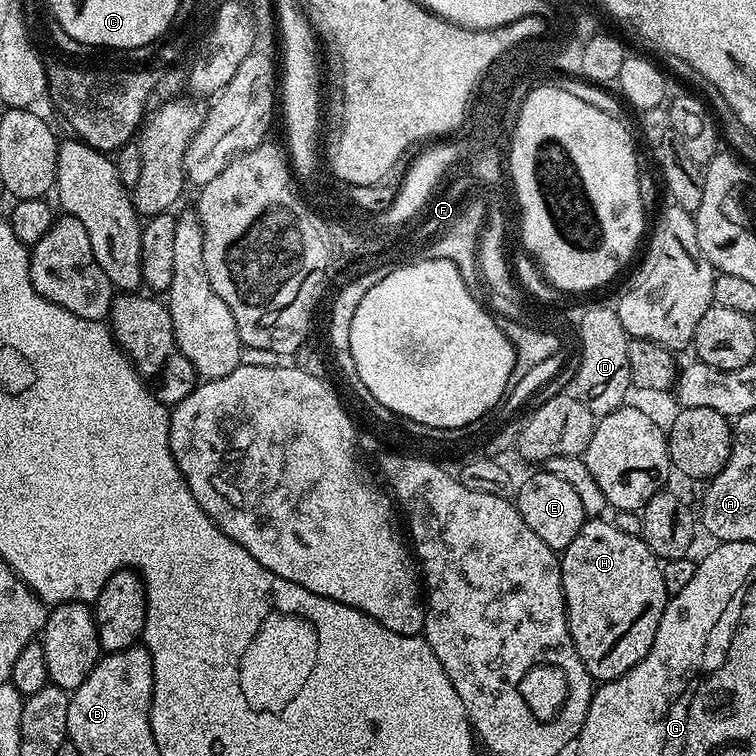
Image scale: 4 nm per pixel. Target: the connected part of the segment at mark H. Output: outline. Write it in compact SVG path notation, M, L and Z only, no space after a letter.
M608 518L585 519L574 542L562 550L560 577L570 638L593 681L616 680L654 646L658 622L670 599L661 561L643 538L625 534Z

